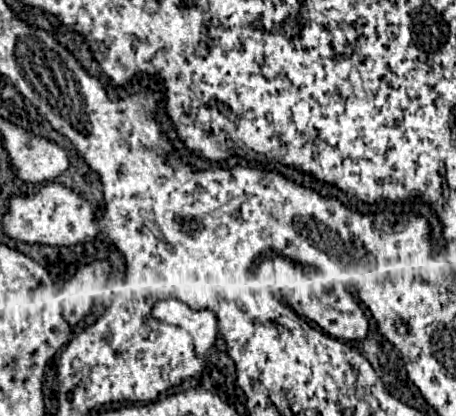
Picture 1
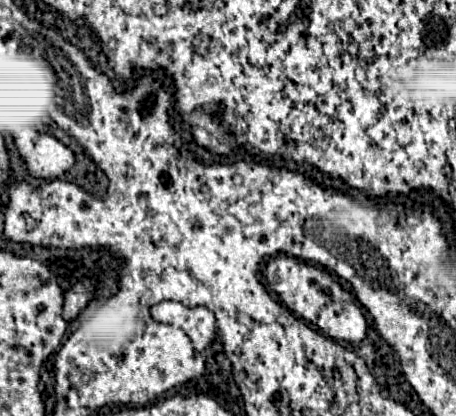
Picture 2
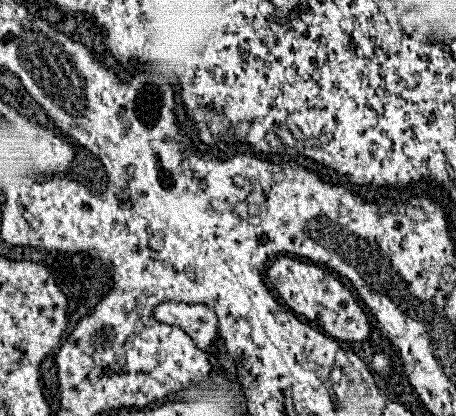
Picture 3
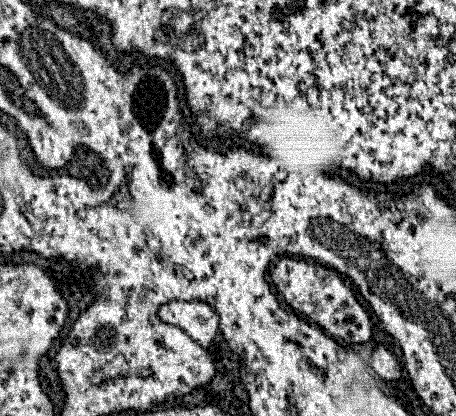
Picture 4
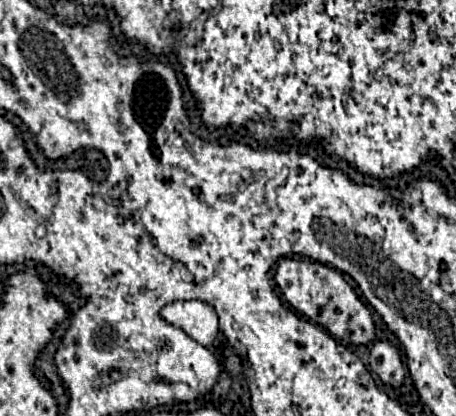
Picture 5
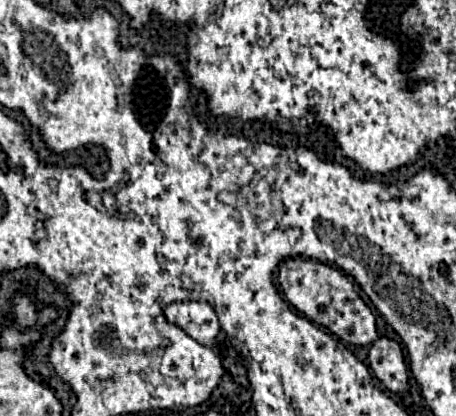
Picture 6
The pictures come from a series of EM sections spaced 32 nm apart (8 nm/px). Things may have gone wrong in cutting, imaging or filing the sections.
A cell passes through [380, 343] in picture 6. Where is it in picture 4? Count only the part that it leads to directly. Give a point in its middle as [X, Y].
[384, 362]

